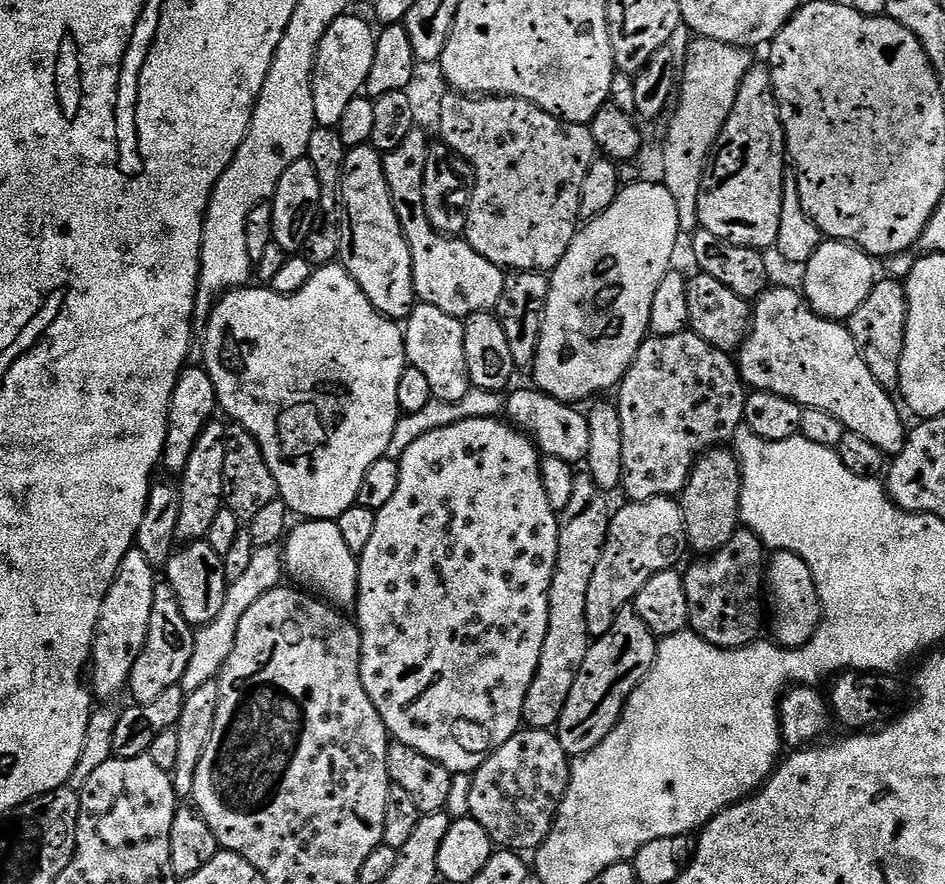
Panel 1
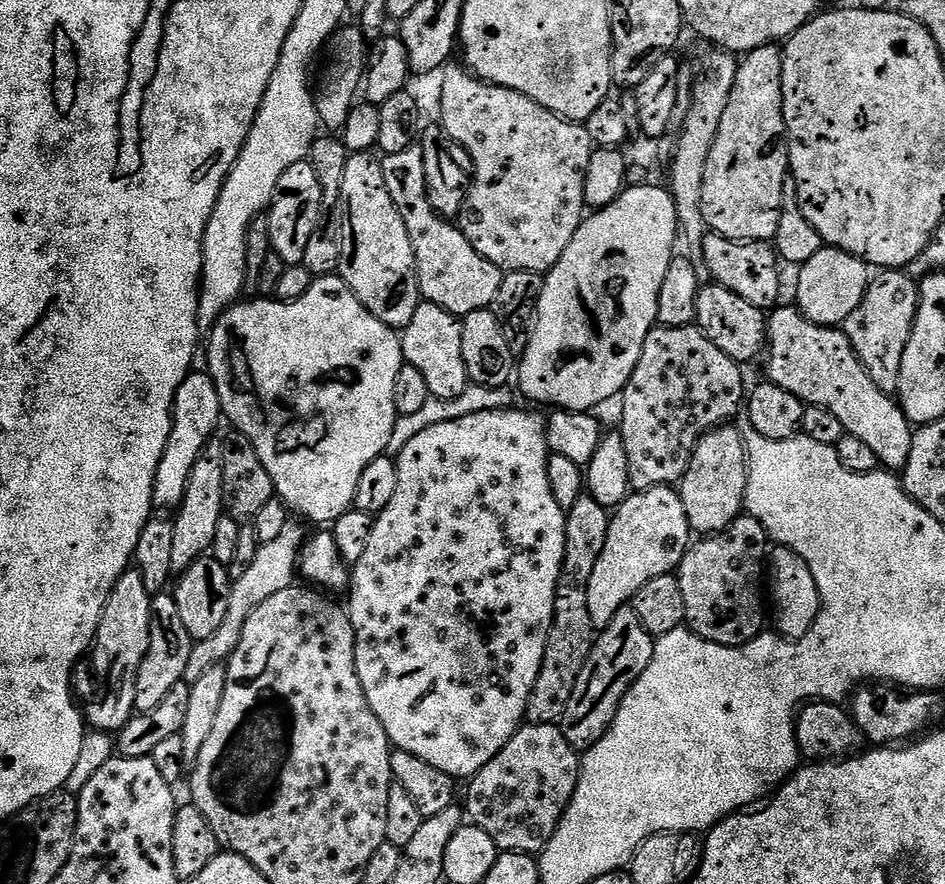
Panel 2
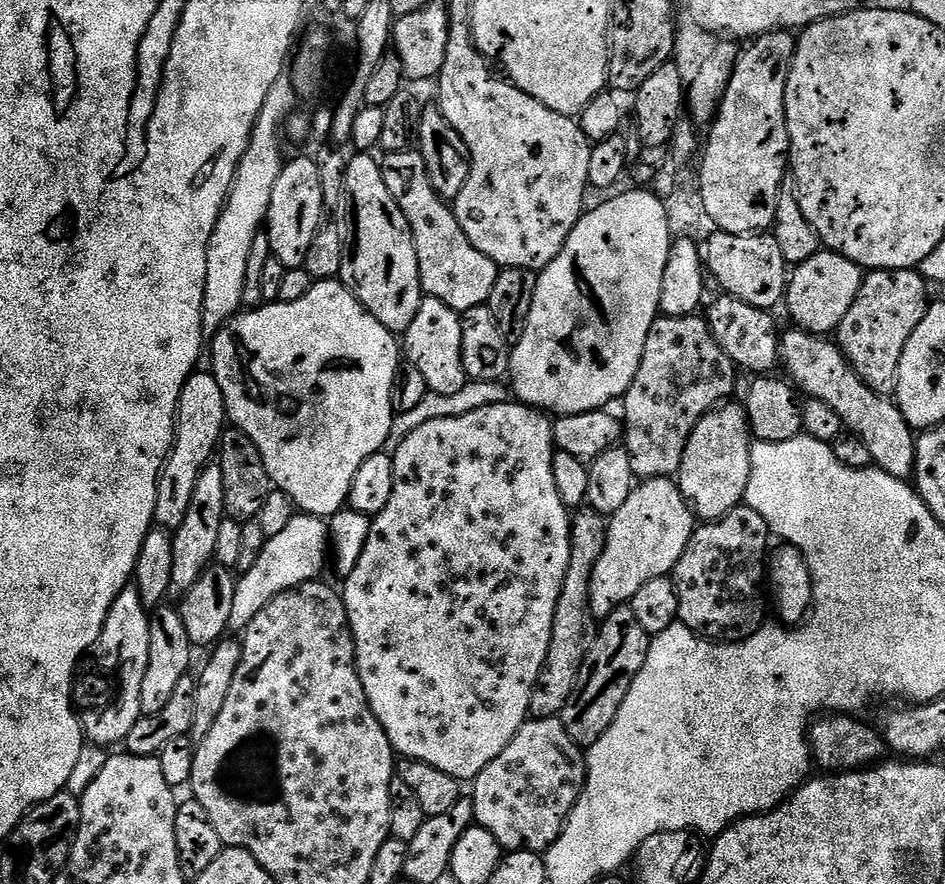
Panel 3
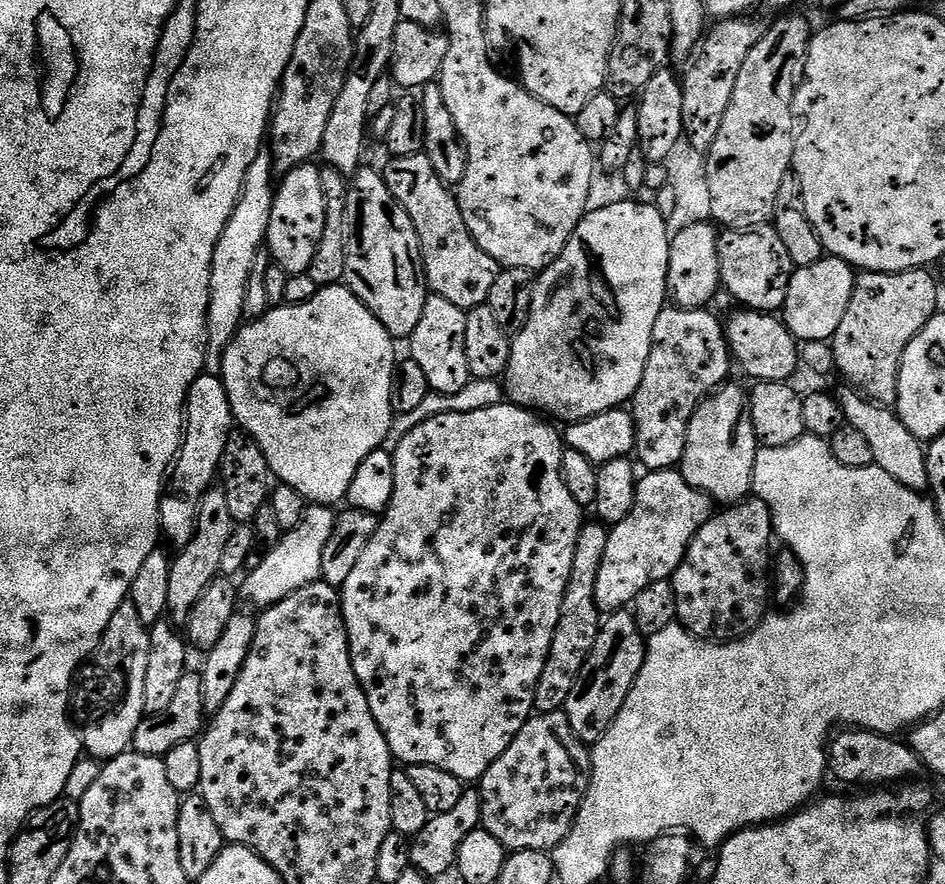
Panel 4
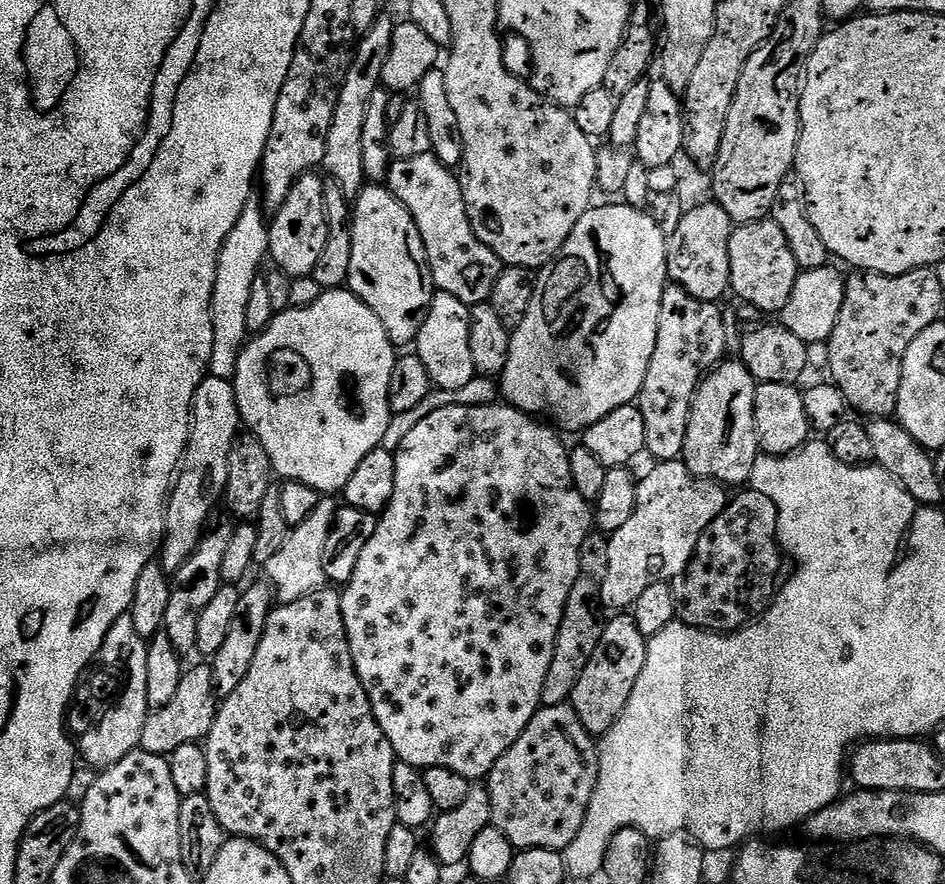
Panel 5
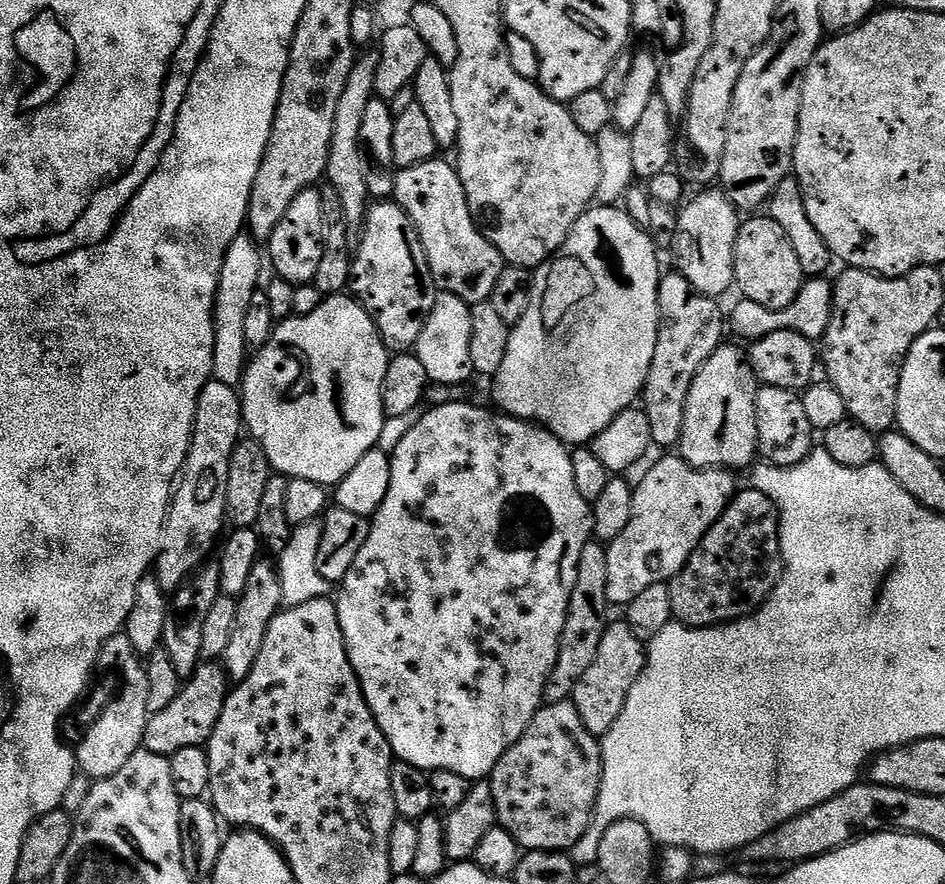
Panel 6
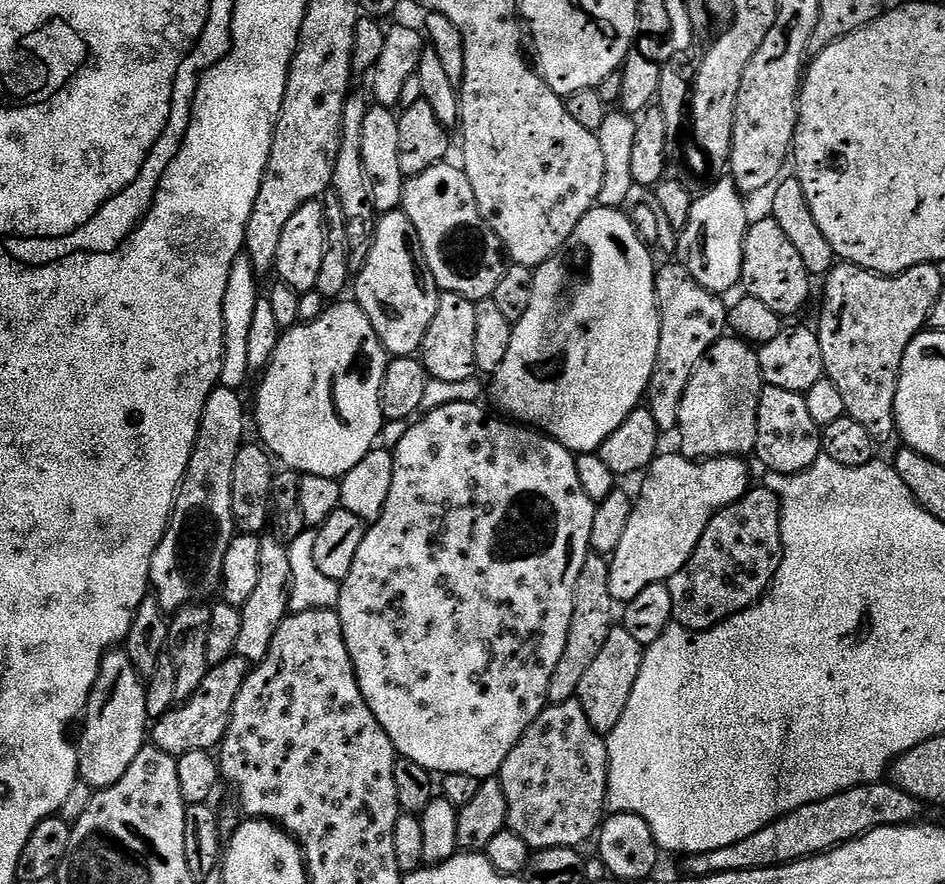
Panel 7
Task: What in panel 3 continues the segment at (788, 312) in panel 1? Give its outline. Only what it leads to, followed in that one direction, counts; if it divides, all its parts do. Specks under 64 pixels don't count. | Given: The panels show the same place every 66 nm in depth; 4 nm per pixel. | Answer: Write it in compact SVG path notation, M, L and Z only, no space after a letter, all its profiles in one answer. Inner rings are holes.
M803 330L785 331L780 341L782 368L805 397L824 400L842 418L845 429L866 442L872 463L899 480L911 481L916 471L916 436L900 408L889 397L880 396L848 363L840 345L827 335Z

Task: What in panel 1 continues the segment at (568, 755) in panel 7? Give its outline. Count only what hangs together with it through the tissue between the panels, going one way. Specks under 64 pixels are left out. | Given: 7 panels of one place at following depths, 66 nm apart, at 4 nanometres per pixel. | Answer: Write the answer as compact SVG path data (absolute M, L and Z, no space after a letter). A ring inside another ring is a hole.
M524 726L486 762L482 762L480 769L471 773L471 777L468 807L470 819L478 822L478 826L482 826L486 834L490 834L493 845L504 850L528 854L544 845L545 838L554 826L560 803L564 800L572 777L572 760L566 754L566 750L562 750L562 742L556 737L555 731Z

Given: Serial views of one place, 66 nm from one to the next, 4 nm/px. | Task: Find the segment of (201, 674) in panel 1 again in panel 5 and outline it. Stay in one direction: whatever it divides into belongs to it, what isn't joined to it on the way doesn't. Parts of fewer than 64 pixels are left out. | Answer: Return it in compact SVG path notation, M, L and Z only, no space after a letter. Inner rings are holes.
M322 498L318 506L314 506L314 514L310 514L306 522L291 529L286 542L282 542L282 550L278 550L274 558L270 558L266 565L266 580L280 604L298 602L298 598L306 598L306 594L316 592L329 583L326 570L322 566L322 550L326 550L326 538L331 529L332 524L328 520L328 498Z

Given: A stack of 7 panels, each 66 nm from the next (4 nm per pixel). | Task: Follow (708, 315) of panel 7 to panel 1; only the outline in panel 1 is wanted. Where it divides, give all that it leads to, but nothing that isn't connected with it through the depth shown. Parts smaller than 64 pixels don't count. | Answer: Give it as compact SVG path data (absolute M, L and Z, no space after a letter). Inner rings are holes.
M691 330L678 334L666 334L665 336L649 335L642 342L638 354L634 354L634 362L630 362L623 380L618 385L619 392L620 400L617 399L615 405L620 412L620 421L622 422L622 492L628 495L629 501L649 500L659 496L679 497L680 493L684 491L686 482L692 473L692 467L697 460L709 450L717 446L727 445L733 434L738 430L738 426L744 422L746 385L744 379L740 377L737 361L729 353L710 346L710 342L706 342L706 338L698 338L698 334L694 334Z

